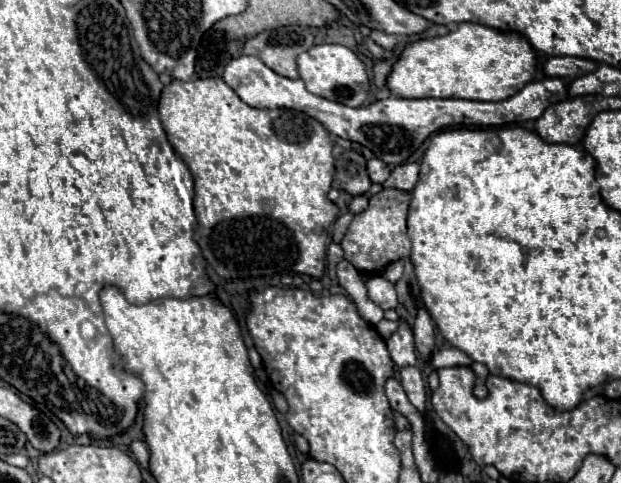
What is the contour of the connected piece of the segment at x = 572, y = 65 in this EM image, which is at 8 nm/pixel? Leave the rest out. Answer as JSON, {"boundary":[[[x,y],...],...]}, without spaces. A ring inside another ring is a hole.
{"boundary":[[[552,56],[544,64],[544,72],[548,76],[570,78],[570,80],[580,78],[580,76],[586,76],[586,74],[594,72],[596,68],[598,68],[598,64],[594,60],[576,58],[576,56]]]}

